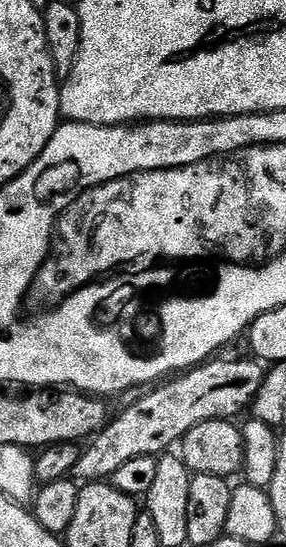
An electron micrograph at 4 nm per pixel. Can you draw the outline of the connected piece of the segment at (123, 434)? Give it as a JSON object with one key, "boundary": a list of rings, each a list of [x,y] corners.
{"boundary":[[[213,357],[181,374],[179,377],[169,378],[159,385],[153,386],[149,395],[136,399],[120,416],[113,418],[101,431],[91,436],[90,442],[81,450],[80,460],[75,469],[77,476],[81,475],[84,481],[108,481],[112,474],[126,465],[126,461],[134,461],[134,457],[146,457],[155,455],[157,457],[165,454],[169,449],[175,448],[183,440],[194,425],[202,425],[202,421],[214,421],[215,419],[235,420],[251,408],[256,399],[258,389],[262,389],[265,368],[255,358],[248,359],[220,359],[224,357]]]}

